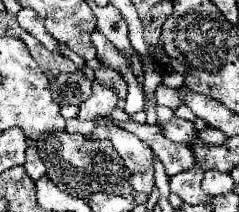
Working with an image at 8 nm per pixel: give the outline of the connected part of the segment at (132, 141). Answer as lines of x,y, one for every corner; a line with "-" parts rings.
95,124
93,138
109,138
123,158
125,168
131,172
129,184
135,192
149,196
153,192
153,150
149,144
139,140
135,134
113,126
113,124

